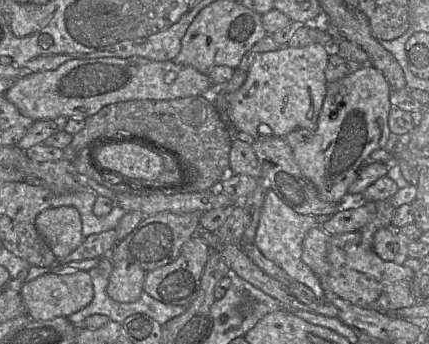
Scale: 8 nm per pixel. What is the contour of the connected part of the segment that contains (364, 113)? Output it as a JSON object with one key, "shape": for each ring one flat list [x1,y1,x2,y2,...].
{"shape":[[371,64,363,66,342,79,328,83,314,135,293,150,295,161,302,174,313,183,321,200,331,203,345,203,350,184,357,179,360,171,368,164,370,154,385,148,391,136,388,126,392,107,390,90,391,87,383,73]]}

